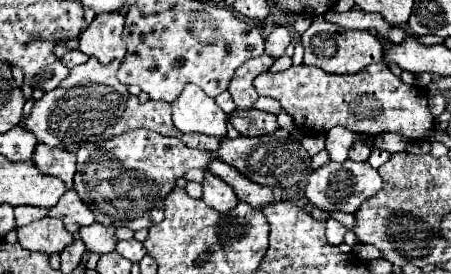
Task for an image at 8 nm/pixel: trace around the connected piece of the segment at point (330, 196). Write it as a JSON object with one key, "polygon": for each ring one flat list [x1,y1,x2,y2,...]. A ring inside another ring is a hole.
{"polygon":[[347,158,341,164,329,162,329,164,317,168,307,180,305,196,309,198,311,204,315,204,321,210,327,210,327,212,339,210,339,212,353,214,361,206,361,202,371,198,371,194,377,194,381,186,383,186,383,180,381,180,379,172,369,166,369,162,355,162,355,160]]}

